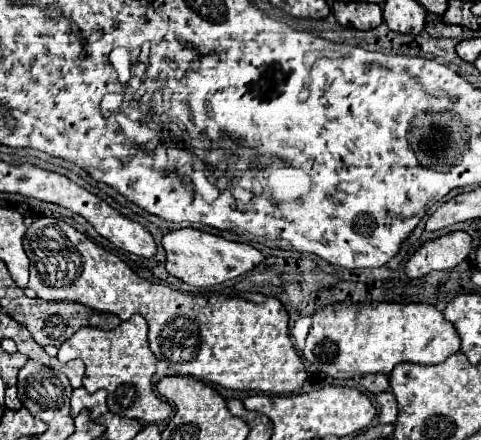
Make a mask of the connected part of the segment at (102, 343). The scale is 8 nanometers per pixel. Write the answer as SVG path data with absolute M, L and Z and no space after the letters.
M133 315L129 321L123 321L113 331L103 331L95 327L83 327L73 337L69 337L61 347L57 359L67 363L69 359L81 359L85 363L83 387L87 393L95 393L97 389L107 391L107 407L115 415L139 419L143 423L157 423L171 417L173 409L167 401L163 401L153 391L153 375L155 363L149 343L147 343L147 321L139 315Z

